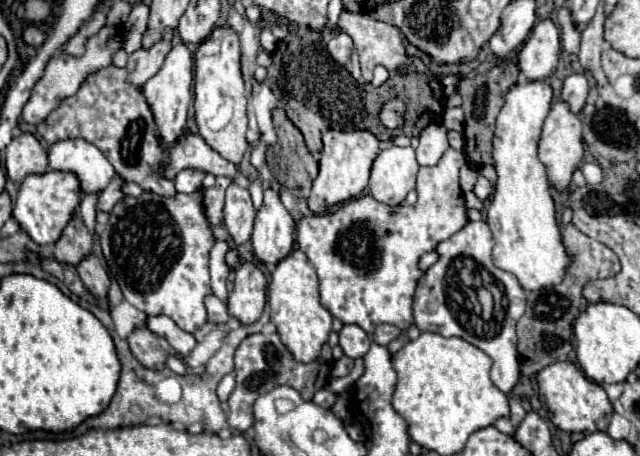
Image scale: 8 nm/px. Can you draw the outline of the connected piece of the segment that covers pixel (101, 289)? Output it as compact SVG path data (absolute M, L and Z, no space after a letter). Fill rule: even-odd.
M88 256L86 260L82 260L76 266L82 284L86 286L86 290L98 298L98 300L106 300L108 298L108 290L110 290L110 278L106 274L106 270L100 266L96 256Z

